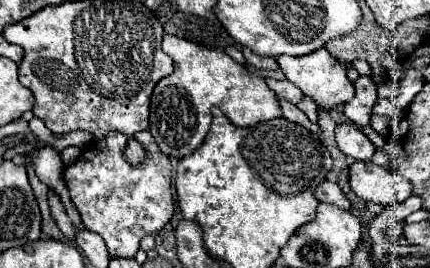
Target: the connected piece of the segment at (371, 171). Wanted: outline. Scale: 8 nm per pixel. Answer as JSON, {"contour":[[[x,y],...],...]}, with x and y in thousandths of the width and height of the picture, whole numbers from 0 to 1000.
{"contour":[[[826,601],[812,623],[812,690],[844,750],[867,750],[891,772],[933,757],[960,720],[951,675],[863,601]]]}

